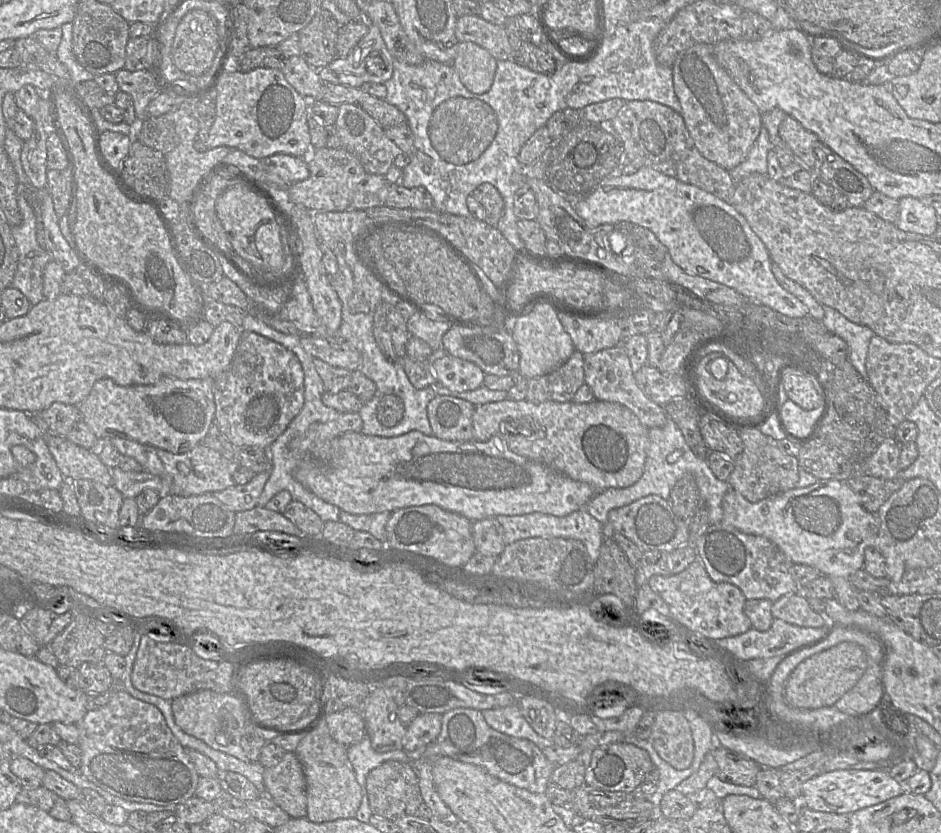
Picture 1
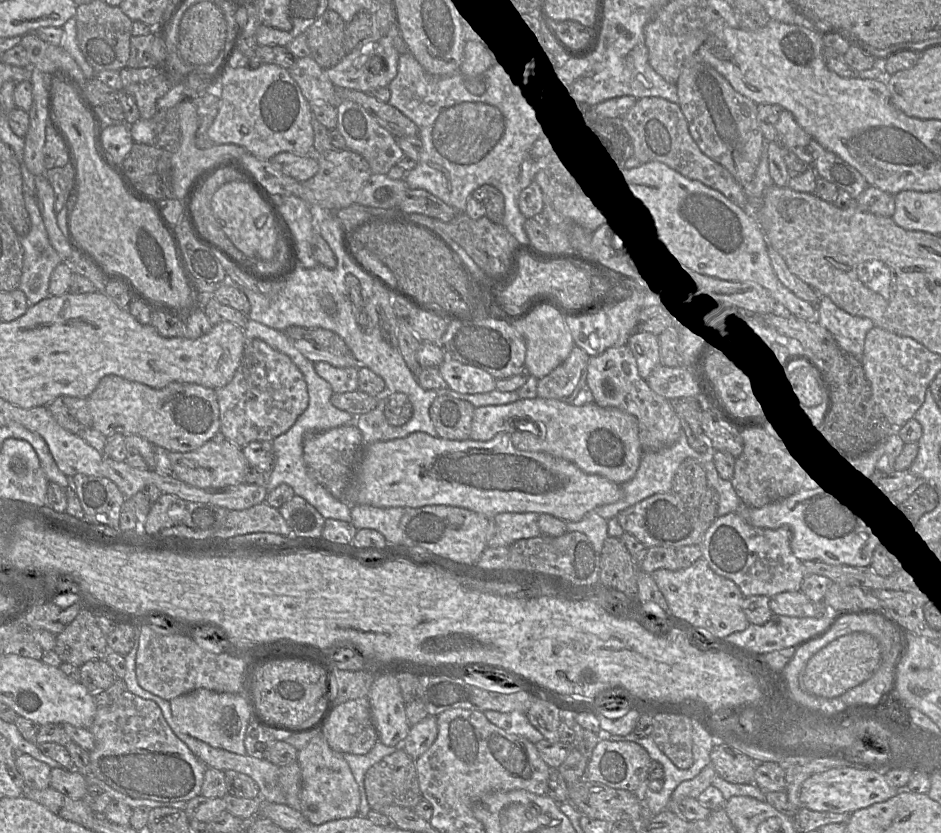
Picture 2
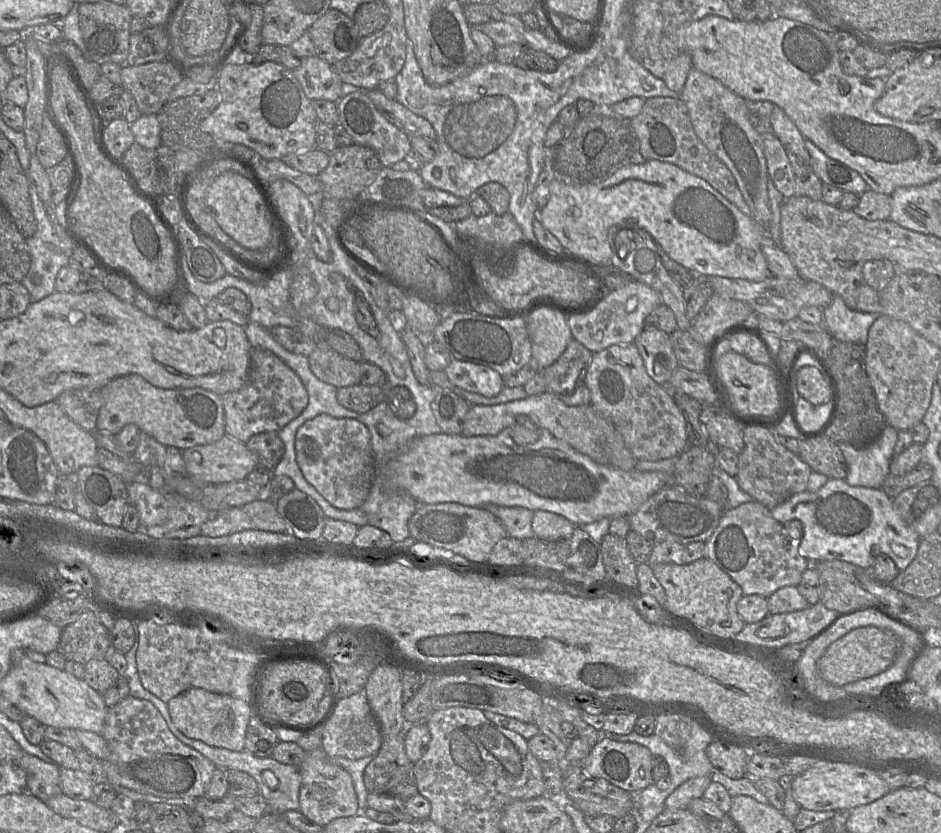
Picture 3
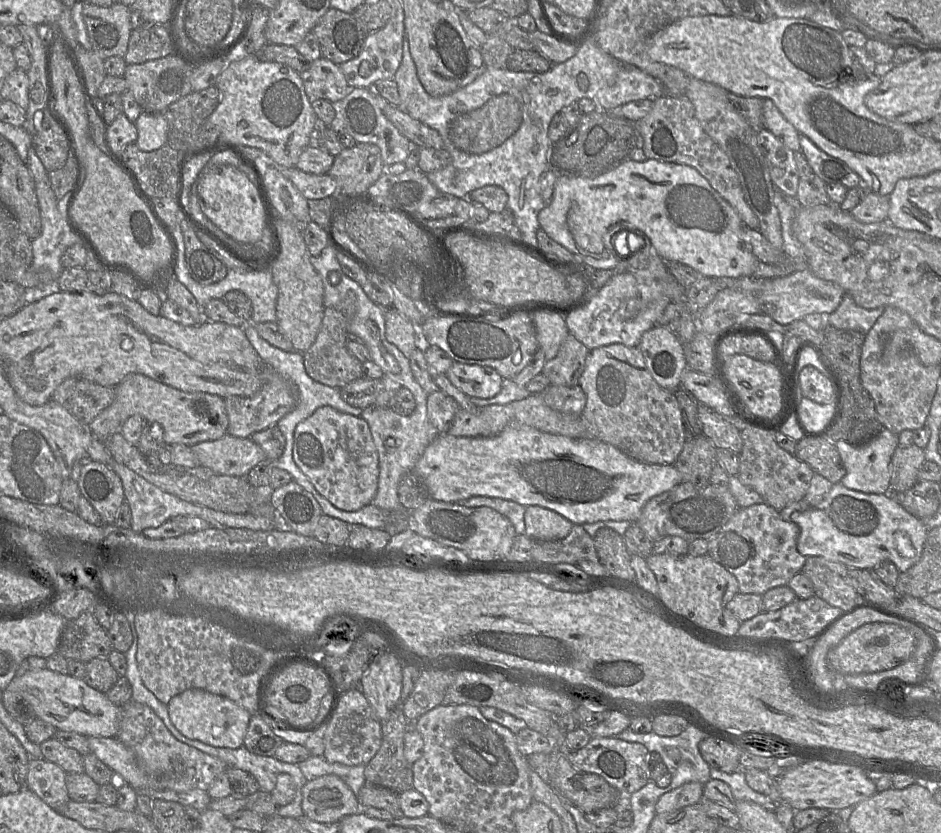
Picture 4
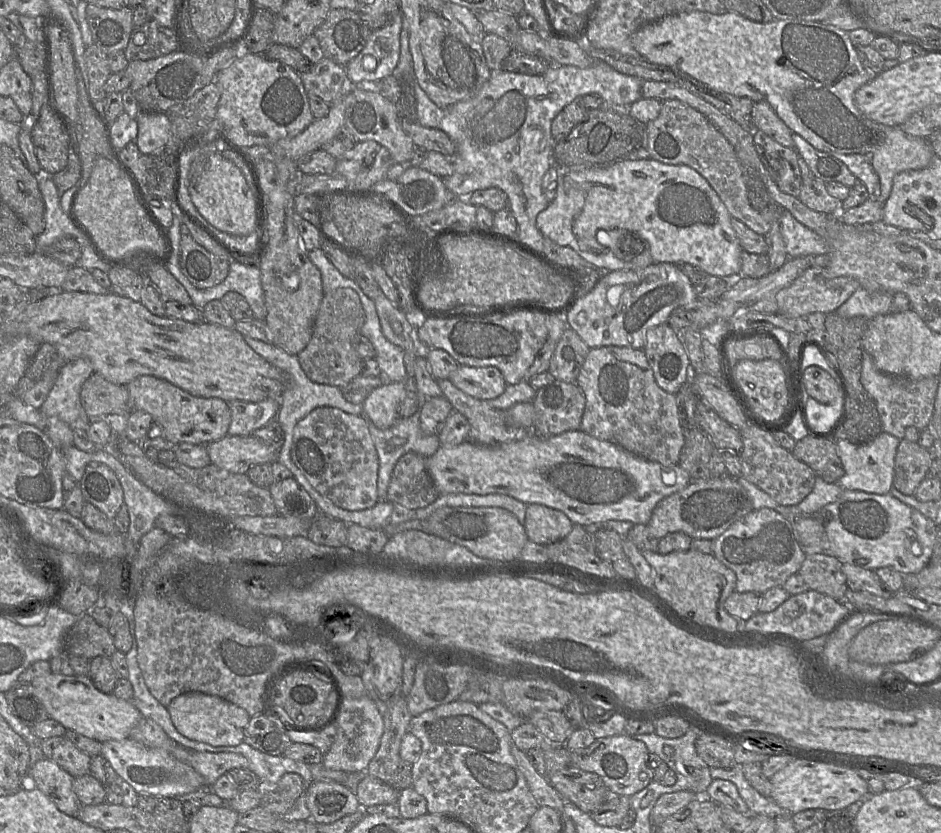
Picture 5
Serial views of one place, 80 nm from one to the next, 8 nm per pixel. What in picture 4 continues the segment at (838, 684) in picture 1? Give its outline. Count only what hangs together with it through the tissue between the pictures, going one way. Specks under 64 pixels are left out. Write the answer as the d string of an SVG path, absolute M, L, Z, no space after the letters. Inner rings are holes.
M868 623L851 632L827 654L827 666L840 674L866 674L895 668L911 656L914 636L904 627L890 623Z

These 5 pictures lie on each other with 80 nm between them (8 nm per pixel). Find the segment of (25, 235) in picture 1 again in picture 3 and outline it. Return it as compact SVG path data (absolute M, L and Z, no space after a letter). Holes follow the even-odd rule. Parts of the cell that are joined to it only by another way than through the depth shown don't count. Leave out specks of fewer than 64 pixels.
M30 183L29 195L37 223L37 230L32 237L26 239L31 256L31 265L21 283L28 290L31 302L37 302L55 291L57 274L61 268L68 265L69 258L75 249L75 244L67 234L66 229L56 221L56 206L45 206L33 183Z

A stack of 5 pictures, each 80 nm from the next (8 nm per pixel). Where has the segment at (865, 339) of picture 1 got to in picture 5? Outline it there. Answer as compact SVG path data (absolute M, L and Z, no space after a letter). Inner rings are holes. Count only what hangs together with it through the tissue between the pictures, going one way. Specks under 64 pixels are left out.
M859 288L835 313L845 318L863 316L870 320L878 315L891 313L893 297L894 294L867 292Z

